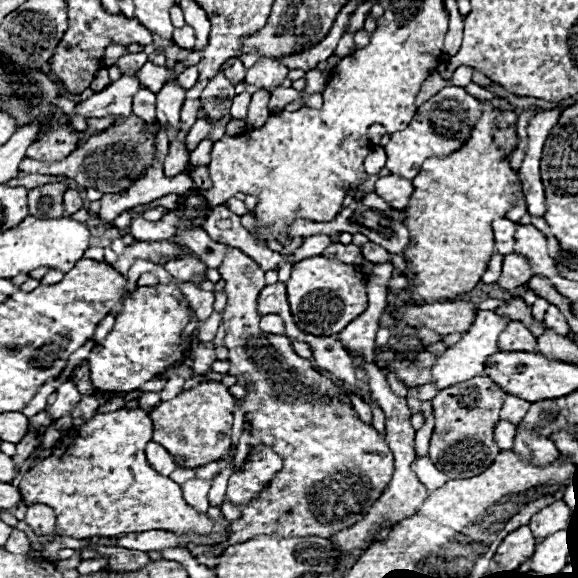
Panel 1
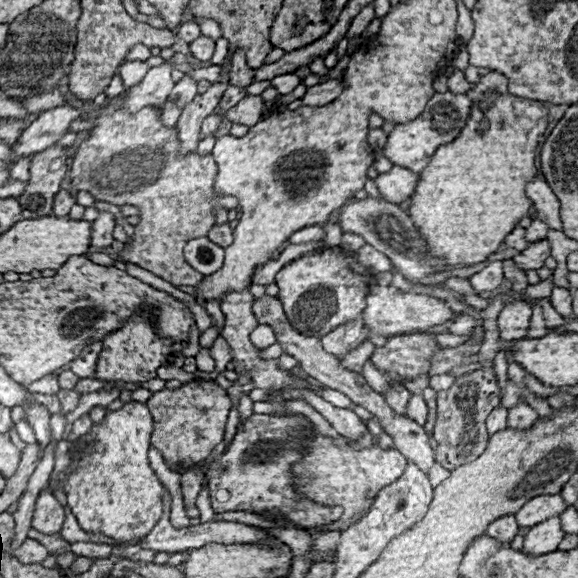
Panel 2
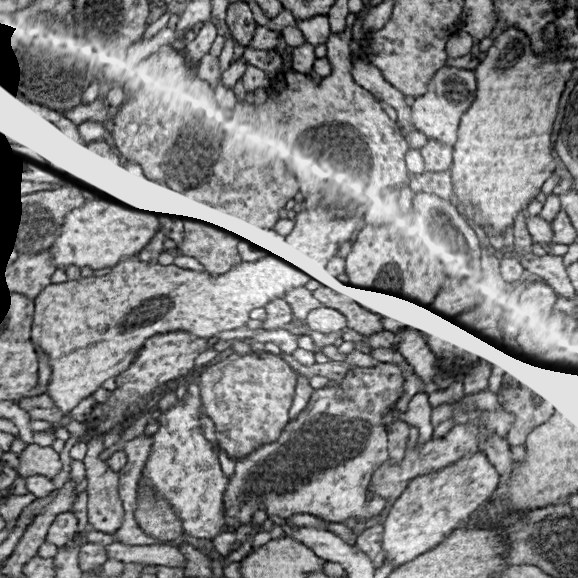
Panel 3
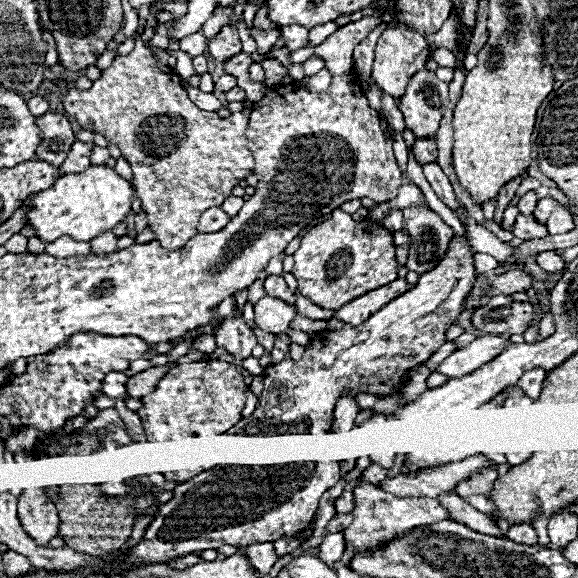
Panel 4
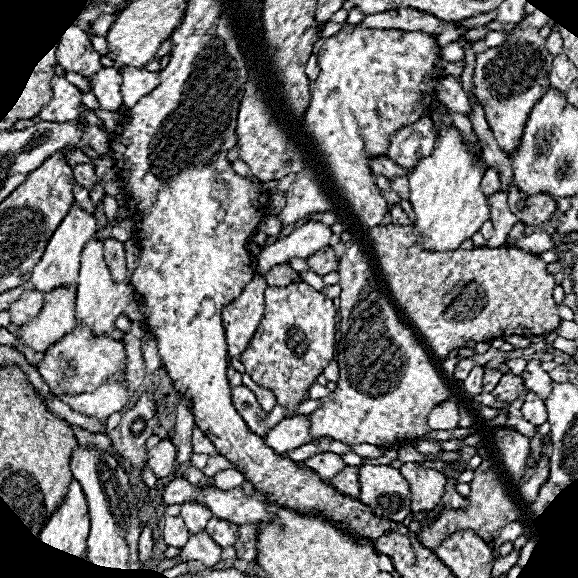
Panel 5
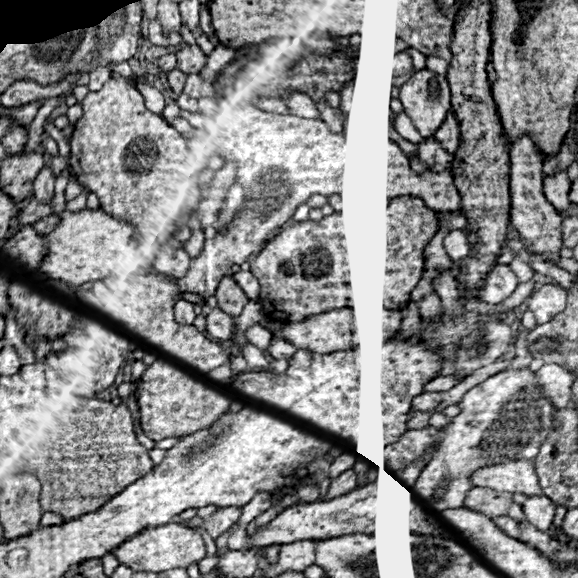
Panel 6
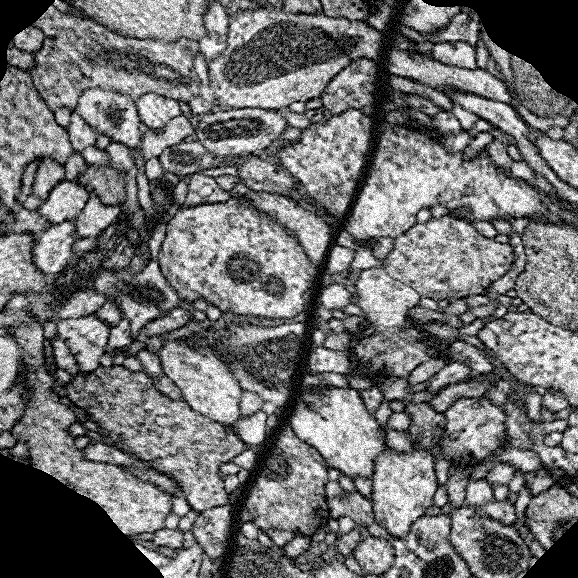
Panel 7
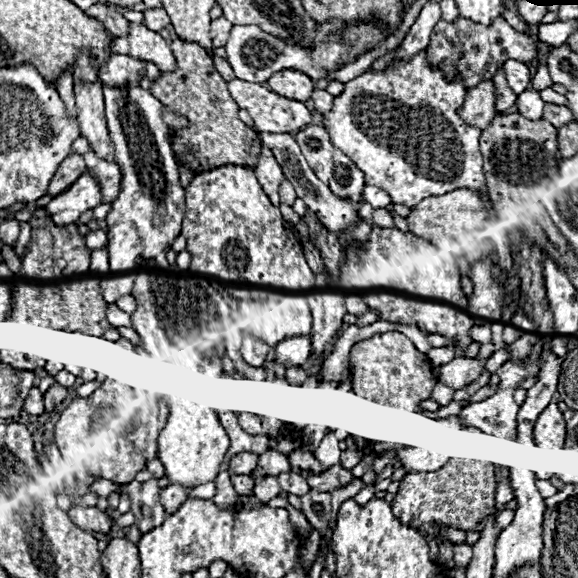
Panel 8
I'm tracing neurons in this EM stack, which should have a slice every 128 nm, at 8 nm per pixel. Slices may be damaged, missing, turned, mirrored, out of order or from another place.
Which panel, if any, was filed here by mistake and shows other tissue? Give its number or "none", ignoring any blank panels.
none

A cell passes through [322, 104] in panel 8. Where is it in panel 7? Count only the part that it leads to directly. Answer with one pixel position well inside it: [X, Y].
[198, 105]

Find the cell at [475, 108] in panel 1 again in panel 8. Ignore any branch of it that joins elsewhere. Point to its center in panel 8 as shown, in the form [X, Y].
[83, 194]

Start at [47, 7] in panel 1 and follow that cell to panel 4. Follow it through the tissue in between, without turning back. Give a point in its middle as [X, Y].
[1, 34]

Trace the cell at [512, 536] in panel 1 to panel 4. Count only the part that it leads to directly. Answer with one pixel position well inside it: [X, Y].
[525, 534]

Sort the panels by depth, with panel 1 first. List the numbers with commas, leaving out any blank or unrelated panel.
1, 2, 3, 4, 5, 6, 7, 8

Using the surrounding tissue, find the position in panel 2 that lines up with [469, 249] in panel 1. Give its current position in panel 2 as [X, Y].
[468, 248]

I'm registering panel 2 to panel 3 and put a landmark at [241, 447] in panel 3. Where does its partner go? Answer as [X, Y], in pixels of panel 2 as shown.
[174, 458]

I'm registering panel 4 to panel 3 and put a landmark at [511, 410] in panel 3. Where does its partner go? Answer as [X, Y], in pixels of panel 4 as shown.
[452, 460]

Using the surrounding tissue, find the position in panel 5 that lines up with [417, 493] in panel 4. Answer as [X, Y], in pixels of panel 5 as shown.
[71, 259]

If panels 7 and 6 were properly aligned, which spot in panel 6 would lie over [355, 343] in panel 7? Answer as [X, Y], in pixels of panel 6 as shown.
[162, 298]

